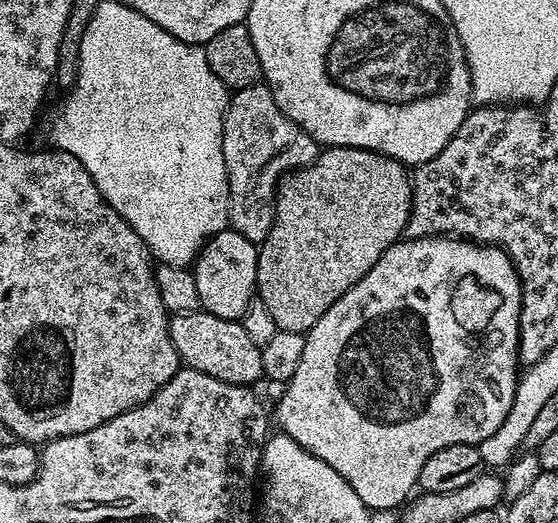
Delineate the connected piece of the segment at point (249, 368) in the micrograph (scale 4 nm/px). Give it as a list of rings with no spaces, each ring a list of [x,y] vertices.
[[[201,308],[193,314],[173,317],[168,331],[181,363],[189,370],[206,372],[206,376],[214,376],[214,380],[239,386],[252,386],[264,378],[261,346],[250,340],[243,321],[219,318]]]

